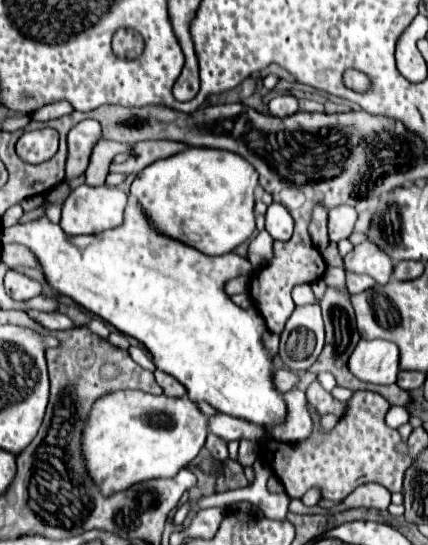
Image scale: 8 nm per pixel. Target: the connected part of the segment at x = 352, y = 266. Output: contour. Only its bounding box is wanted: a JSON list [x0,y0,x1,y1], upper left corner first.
[344,242,392,284]

